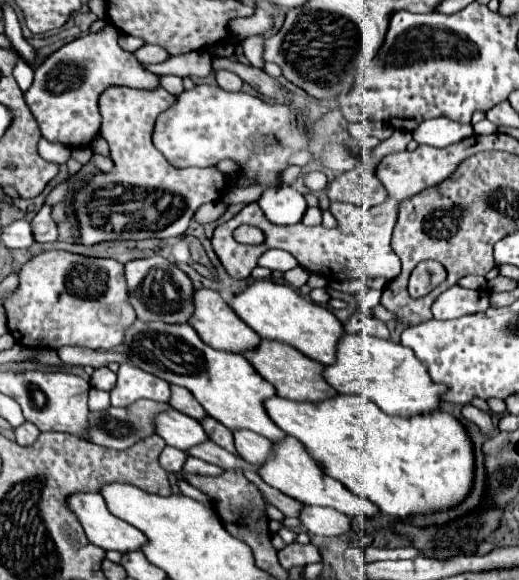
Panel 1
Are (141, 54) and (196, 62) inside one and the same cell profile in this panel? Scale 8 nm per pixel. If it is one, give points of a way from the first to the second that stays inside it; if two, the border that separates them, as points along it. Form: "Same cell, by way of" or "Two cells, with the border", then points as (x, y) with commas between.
Two cells, with the border (143, 64), (164, 63), (165, 61), (167, 61), (167, 59), (170, 59), (172, 56)

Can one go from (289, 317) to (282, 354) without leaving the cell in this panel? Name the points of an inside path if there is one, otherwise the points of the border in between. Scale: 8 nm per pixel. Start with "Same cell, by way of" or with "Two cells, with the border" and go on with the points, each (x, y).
Two cells, with the border (261, 339), (280, 341), (281, 343), (291, 345), (292, 348), (297, 349), (303, 355), (310, 357), (313, 361), (322, 363), (324, 366)

